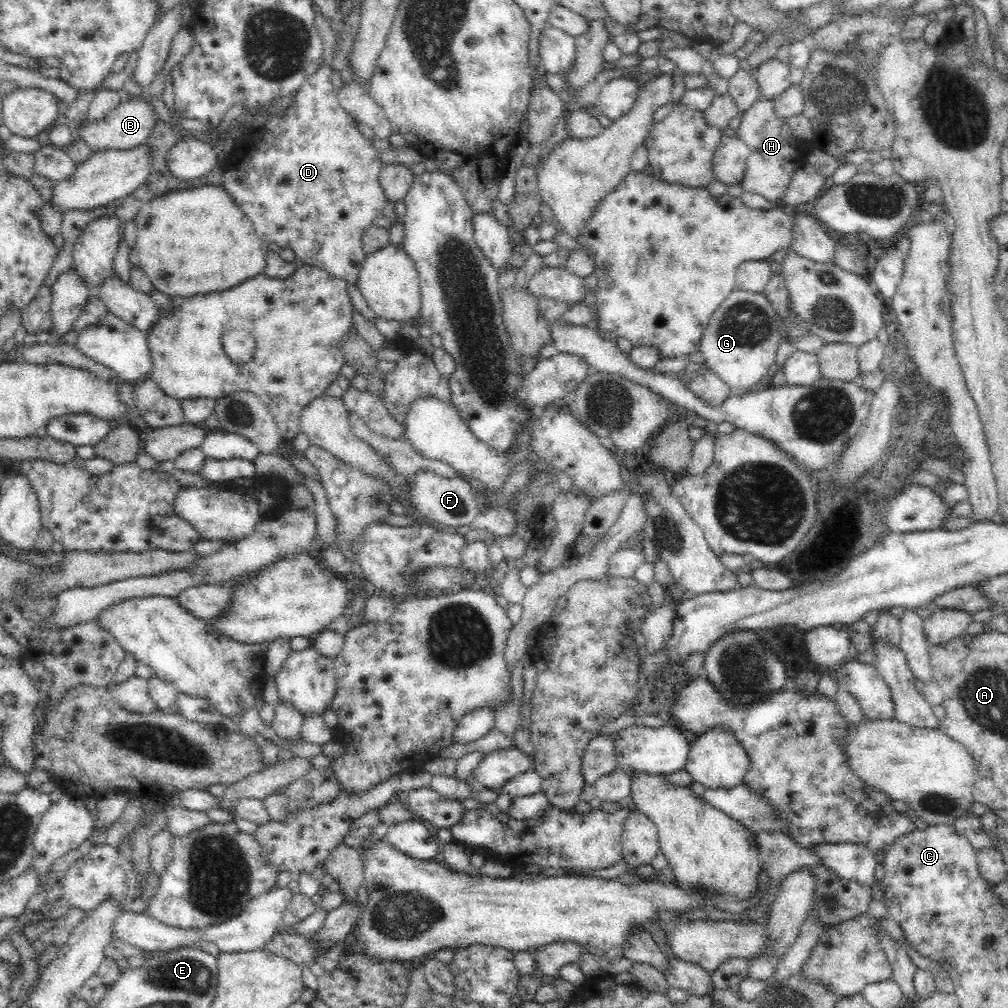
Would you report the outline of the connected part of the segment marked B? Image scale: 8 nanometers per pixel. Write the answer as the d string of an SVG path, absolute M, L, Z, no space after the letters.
M141 98L132 99L129 102L122 102L102 120L84 122L84 126L78 128L78 139L88 144L88 148L93 153L105 152L106 150L133 150L146 143L156 122L158 122L157 116L148 102L144 102Z

